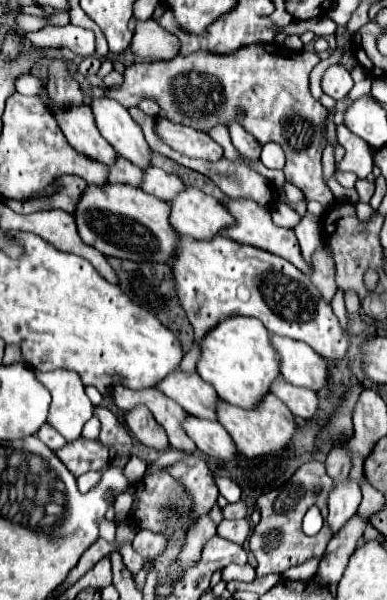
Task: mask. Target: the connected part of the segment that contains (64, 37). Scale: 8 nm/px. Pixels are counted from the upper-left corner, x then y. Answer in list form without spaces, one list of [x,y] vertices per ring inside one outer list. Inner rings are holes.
[[[76,25],[45,26],[36,32],[27,32],[24,37],[37,47],[68,47],[82,57],[94,55],[94,33]]]

